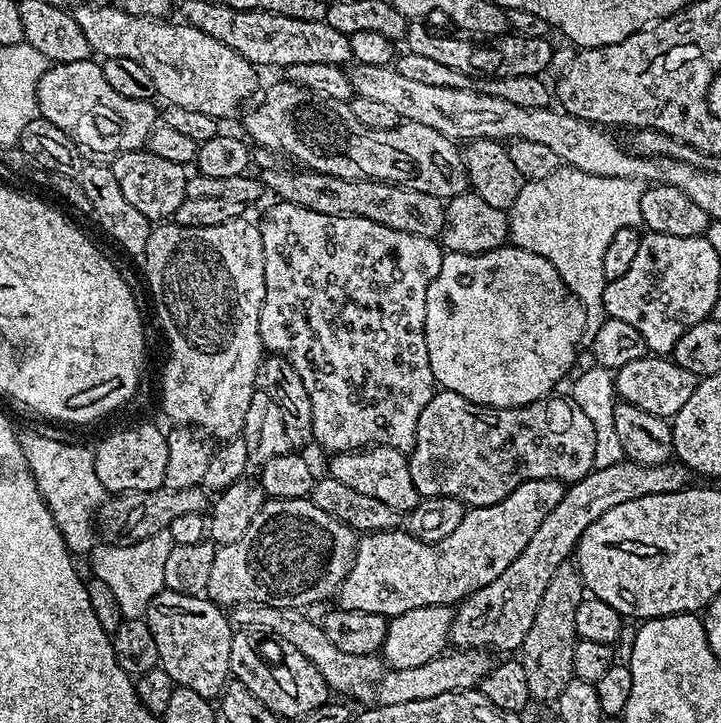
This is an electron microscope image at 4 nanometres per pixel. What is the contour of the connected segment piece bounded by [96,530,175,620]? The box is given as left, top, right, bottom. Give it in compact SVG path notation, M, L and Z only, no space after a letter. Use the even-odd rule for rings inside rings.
M169 530L159 531L142 542L125 545L99 545L98 552L98 577L102 581L111 583L114 597L123 619L138 620L144 615L157 593L164 588L164 569L168 555L175 546Z

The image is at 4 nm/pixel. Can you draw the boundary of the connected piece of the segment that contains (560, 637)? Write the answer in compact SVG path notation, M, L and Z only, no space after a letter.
M566 562L554 570L546 594L542 594L542 603L538 605L538 614L534 614L534 623L530 634L526 634L522 649L522 661L526 670L526 681L533 701L551 705L559 700L566 686L575 677L574 652L578 637L574 618L578 606L586 598L584 580L575 563Z

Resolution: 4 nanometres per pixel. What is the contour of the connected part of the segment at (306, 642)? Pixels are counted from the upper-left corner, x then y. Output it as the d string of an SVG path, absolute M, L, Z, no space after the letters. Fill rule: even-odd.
M237 604L231 609L230 619L233 625L242 628L253 628L266 636L275 636L278 640L290 642L294 650L306 654L310 662L322 674L329 689L333 693L345 692L348 696L360 696L363 692L371 693L383 678L386 665L379 655L359 656L358 654L342 654L330 638L326 638L323 627L319 623L312 624L307 611L298 608L279 608L265 604Z

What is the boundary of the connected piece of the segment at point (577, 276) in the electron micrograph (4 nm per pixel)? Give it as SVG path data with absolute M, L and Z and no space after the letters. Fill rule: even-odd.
M561 166L554 174L546 178L529 180L510 209L510 240L517 248L546 258L558 270L558 274L584 307L584 340L591 342L594 334L603 326L606 313L604 310L604 271L602 258L610 238L623 228L635 228L642 221L642 196L645 185L630 177L602 177L586 173L580 169Z

